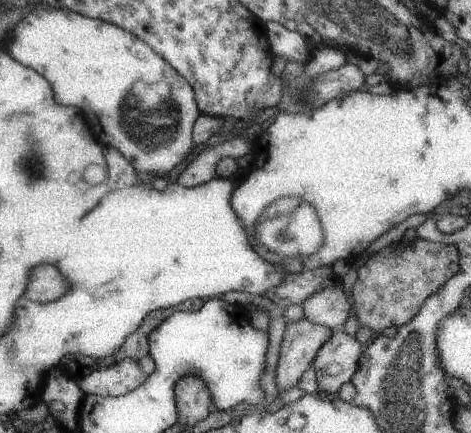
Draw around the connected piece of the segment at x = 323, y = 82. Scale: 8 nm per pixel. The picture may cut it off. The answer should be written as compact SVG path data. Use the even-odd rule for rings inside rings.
M345 62L338 69L327 71L318 77L308 77L306 74L298 76L284 75L282 77L282 87L278 101L274 107L278 107L276 112L287 114L309 114L314 109L318 109L321 103L328 101L332 97L339 97L350 92L364 88L364 75L357 66Z

